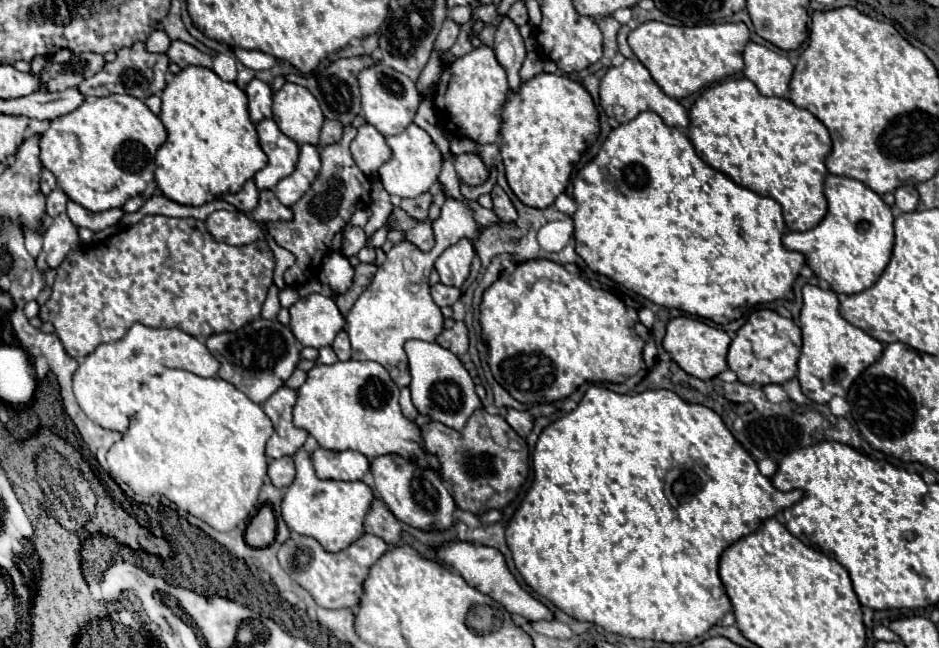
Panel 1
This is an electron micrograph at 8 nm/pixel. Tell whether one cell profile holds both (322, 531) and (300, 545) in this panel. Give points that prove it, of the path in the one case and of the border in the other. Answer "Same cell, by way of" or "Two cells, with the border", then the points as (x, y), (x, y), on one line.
Two cells, with the border (291, 534), (297, 533), (301, 536), (310, 536), (317, 540), (327, 552), (336, 554), (351, 546), (352, 543), (357, 542), (366, 533)

